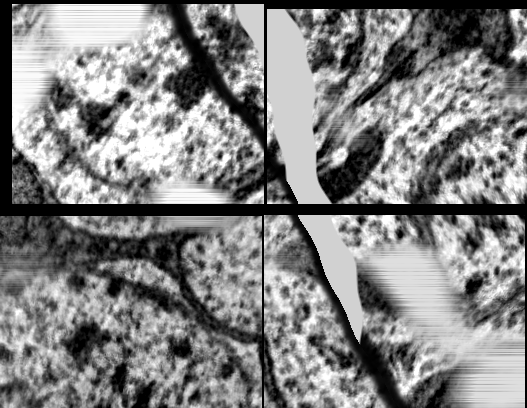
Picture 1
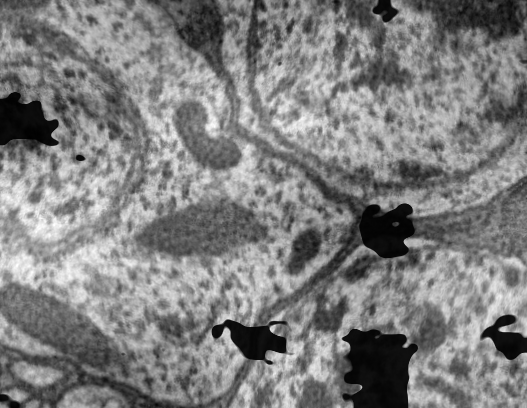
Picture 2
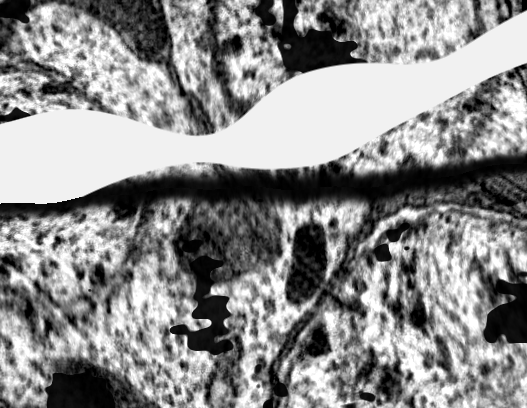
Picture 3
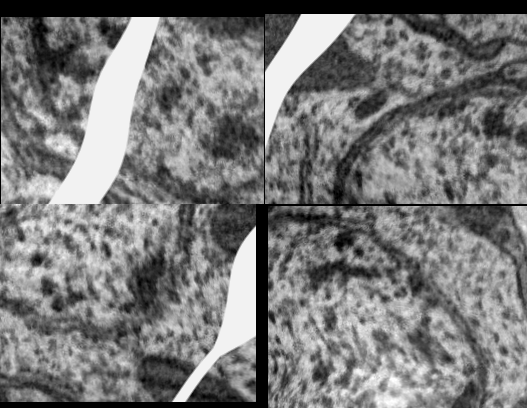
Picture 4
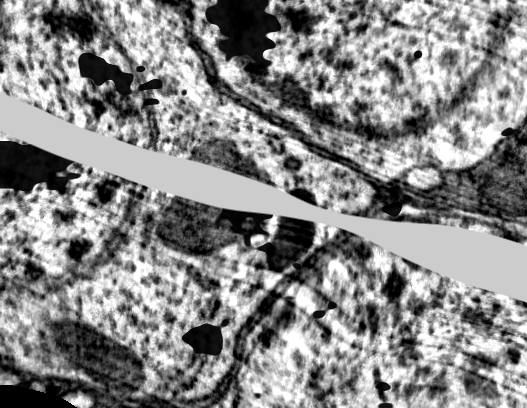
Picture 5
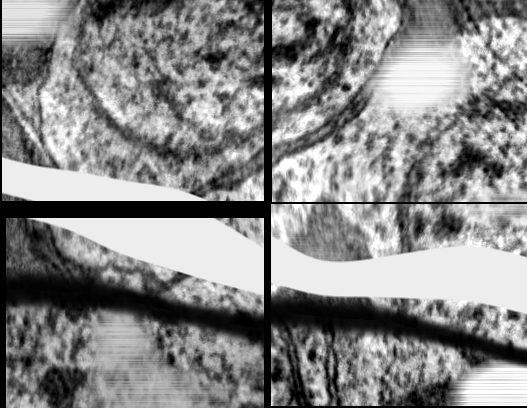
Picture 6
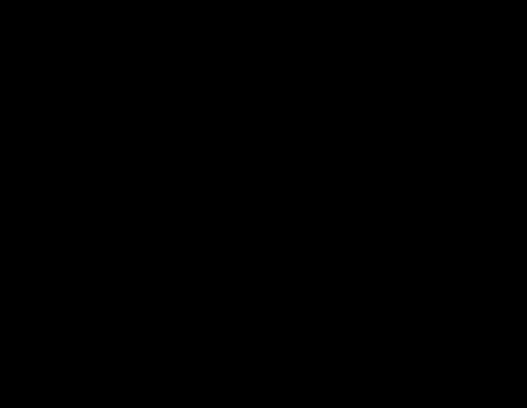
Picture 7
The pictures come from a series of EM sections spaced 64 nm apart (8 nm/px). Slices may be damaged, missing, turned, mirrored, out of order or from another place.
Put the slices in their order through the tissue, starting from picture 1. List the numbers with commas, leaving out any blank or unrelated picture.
1, 2, 3, 5, 6, 4

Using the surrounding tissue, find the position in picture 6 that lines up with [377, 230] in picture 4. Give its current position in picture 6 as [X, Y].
[511, 68]

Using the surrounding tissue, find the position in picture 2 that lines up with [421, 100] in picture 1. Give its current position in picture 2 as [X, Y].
[156, 59]

